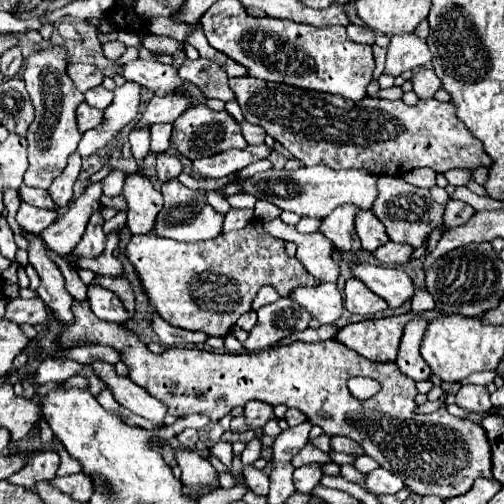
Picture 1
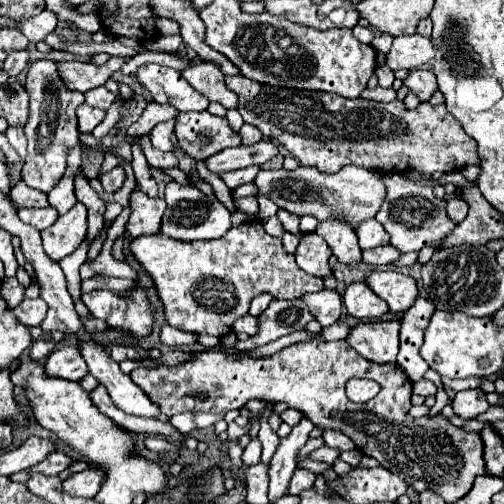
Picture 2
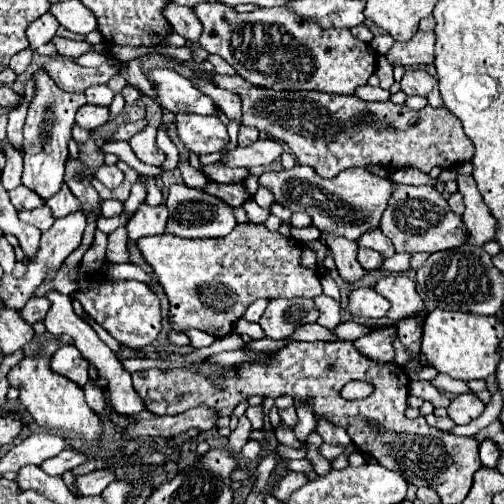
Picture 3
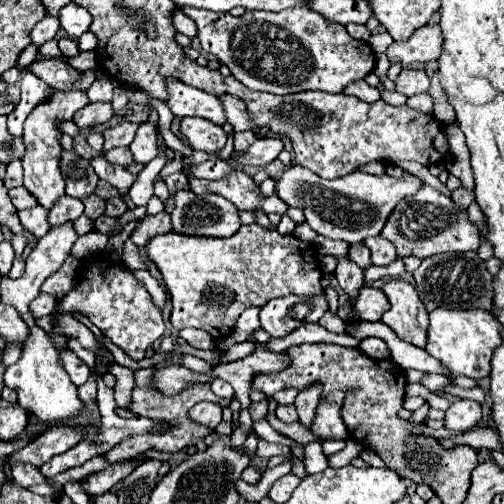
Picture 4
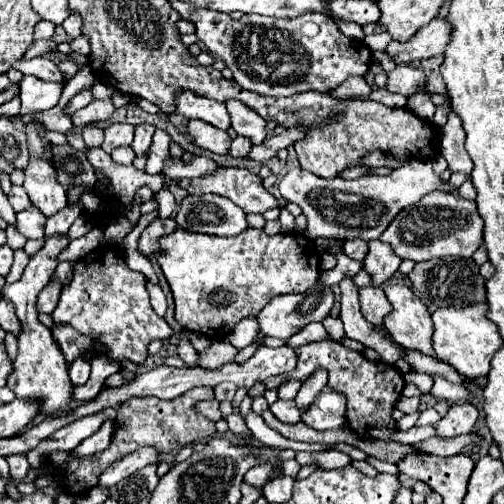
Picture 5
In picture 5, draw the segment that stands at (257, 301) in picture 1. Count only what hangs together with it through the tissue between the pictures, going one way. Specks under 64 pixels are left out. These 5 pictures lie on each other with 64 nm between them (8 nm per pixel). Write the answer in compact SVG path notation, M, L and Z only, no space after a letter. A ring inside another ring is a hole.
M248 316L248 320L240 320L236 328L228 334L228 340L236 348L246 348L258 336L258 320L256 316Z

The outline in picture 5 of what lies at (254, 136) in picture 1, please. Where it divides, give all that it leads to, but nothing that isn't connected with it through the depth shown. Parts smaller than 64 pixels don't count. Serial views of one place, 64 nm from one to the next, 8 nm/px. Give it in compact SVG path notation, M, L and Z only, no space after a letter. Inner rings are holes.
M236 136L232 140L232 146L230 146L230 156L244 158L244 156L248 156L248 150L250 148L252 148L252 142L246 136Z

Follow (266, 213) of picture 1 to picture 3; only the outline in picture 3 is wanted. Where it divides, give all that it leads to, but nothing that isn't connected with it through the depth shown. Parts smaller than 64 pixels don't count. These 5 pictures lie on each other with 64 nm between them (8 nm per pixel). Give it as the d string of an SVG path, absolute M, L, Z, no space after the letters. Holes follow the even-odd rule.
M258 188L254 200L256 200L256 204L262 206L264 210L270 210L272 204L274 204L274 196L272 196L272 192L270 192L268 188Z

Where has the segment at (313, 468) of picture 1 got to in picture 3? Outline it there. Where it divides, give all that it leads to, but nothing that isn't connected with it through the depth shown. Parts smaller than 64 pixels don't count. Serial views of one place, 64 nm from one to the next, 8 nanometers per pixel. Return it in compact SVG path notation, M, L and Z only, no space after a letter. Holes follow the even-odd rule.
M288 472L284 480L278 484L278 488L272 492L272 496L276 496L278 500L288 500L294 490L302 488L304 482L308 482L308 476L304 472Z

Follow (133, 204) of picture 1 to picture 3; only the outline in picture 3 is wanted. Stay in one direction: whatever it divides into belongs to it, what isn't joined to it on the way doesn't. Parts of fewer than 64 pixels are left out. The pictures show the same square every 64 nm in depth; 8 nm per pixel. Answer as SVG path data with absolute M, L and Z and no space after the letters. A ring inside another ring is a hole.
M146 202L140 204L140 208L134 212L134 216L128 220L126 230L130 240L138 240L142 236L162 234L168 220L168 208L164 204L150 206Z

